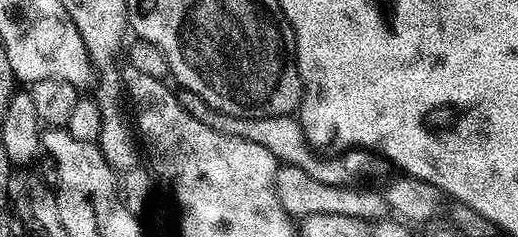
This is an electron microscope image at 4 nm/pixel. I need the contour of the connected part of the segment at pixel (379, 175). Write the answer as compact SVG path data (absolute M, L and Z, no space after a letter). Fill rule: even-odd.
M179 88L177 95L181 106L185 106L185 110L189 110L189 114L193 114L193 118L205 122L205 126L213 126L213 130L221 130L221 134L233 134L233 138L245 138L249 142L257 142L257 146L265 146L265 150L269 150L269 154L273 154L273 158L277 158L280 165L297 166L301 170L305 170L305 174L309 174L309 178L317 178L317 182L325 182L325 186L379 190L392 179L393 165L391 161L385 159L379 152L371 152L367 148L349 148L340 151L338 154L316 154L311 147L311 143L307 140L303 125L294 115L270 116L269 118L234 116L233 114L218 112L216 108L209 106L209 102L205 102L205 98L193 94L188 88Z

